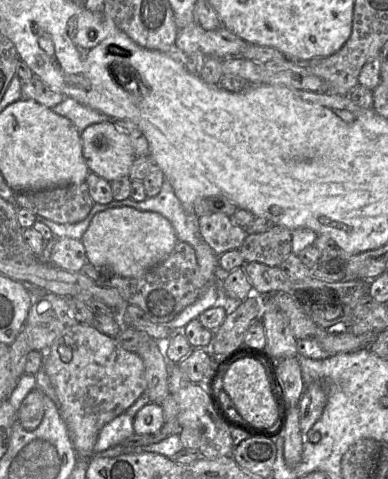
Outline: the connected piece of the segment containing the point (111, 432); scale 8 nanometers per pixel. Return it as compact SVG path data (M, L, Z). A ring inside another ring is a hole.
M143 393L127 410L107 423L99 432L94 447L94 454L104 452L116 445L124 443L134 434L134 418L136 413L150 403L146 393Z

